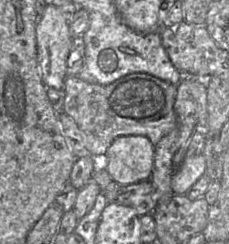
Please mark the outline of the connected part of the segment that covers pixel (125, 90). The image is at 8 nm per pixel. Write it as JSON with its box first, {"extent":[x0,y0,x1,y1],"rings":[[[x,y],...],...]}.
{"extent":[62,73,177,157],"rings":[[[131,73],[108,85],[88,83],[78,76],[66,76],[62,112],[73,119],[82,132],[84,145],[89,155],[96,157],[104,155],[112,141],[119,136],[145,136],[155,146],[176,127],[177,120],[174,112],[176,93],[176,85],[147,73]]]}

